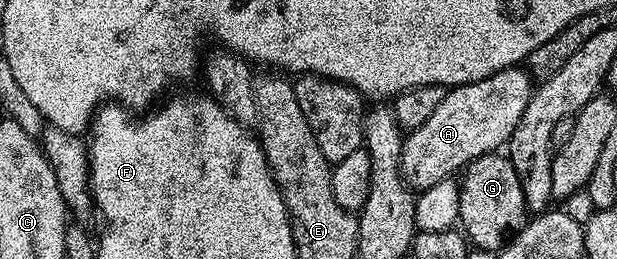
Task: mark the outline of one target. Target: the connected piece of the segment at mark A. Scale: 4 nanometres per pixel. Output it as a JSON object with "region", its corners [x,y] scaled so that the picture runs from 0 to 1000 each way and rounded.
{"region":[[[844,255],[818,263],[812,278],[796,286],[796,301],[783,301],[768,324],[729,336],[718,394],[705,409],[705,440],[699,440],[699,456],[692,456],[686,486],[655,529],[650,560],[650,676],[656,683],[658,710],[669,734],[697,726],[705,718],[705,703],[718,703],[746,668],[765,618],[804,591],[810,556],[812,568],[823,560],[835,486],[841,486],[841,456],[848,456],[854,425],[854,394],[864,371],[865,336],[865,313],[856,274]]]}

